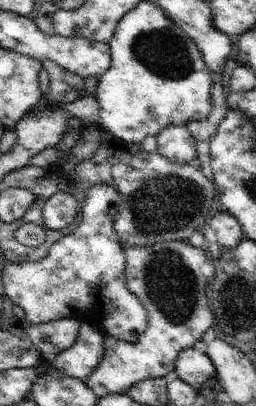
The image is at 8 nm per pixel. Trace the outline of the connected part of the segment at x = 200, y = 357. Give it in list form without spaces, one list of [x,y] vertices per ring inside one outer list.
[[[194,347],[179,353],[172,376],[193,386],[195,390],[201,386],[210,386],[218,380],[215,365],[209,355]]]

